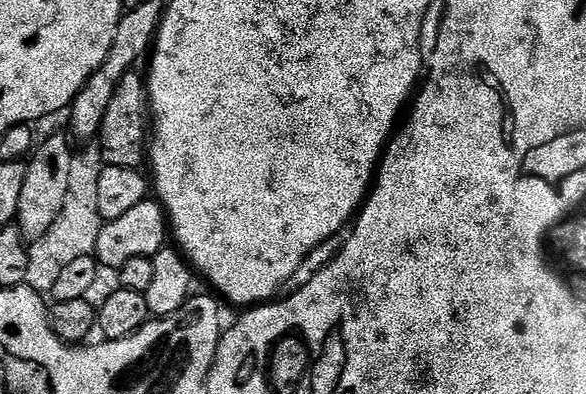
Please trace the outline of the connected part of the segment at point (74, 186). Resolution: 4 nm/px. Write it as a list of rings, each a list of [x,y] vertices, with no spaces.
[[[94,143],[87,144],[83,149],[86,150],[83,153],[75,152],[72,159],[67,199],[59,218],[43,238],[30,245],[26,284],[43,295],[53,290],[56,278],[60,276],[60,271],[64,271],[64,267],[68,267],[68,263],[91,256],[96,247],[96,239],[100,239],[104,222],[100,207],[96,205],[96,191],[99,189],[100,171],[104,164],[102,150]]]

